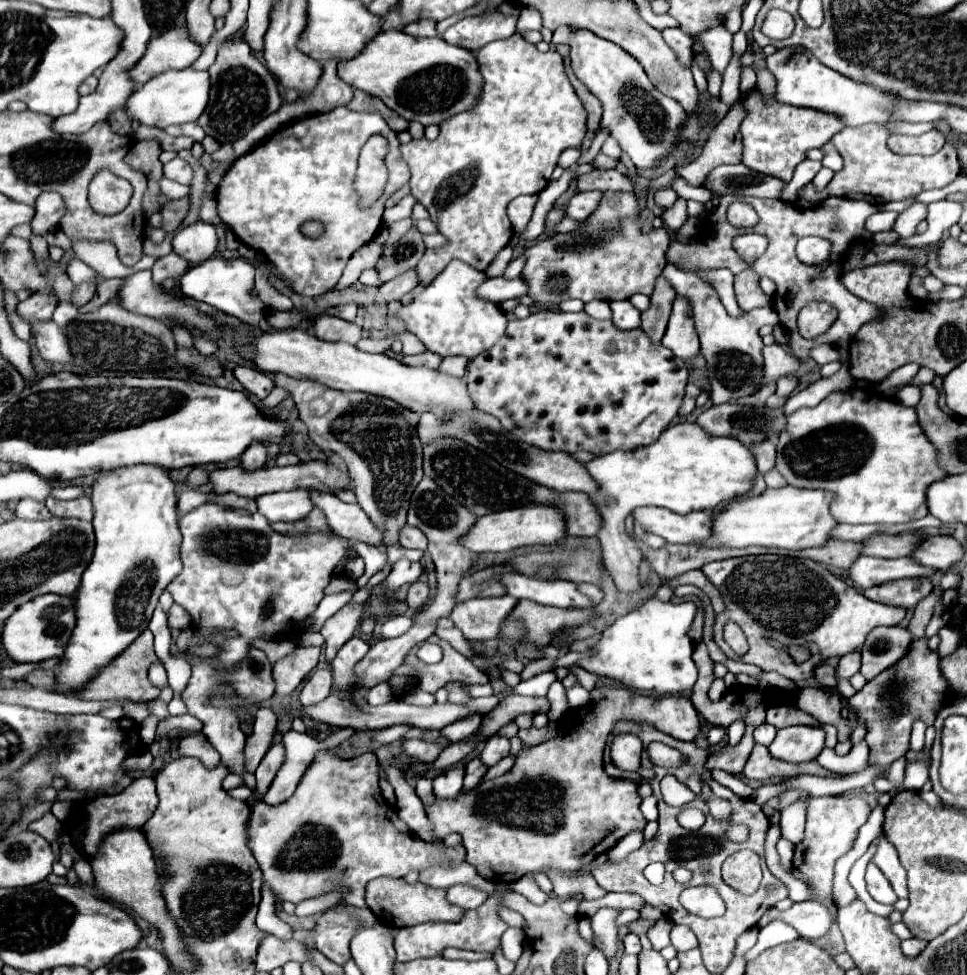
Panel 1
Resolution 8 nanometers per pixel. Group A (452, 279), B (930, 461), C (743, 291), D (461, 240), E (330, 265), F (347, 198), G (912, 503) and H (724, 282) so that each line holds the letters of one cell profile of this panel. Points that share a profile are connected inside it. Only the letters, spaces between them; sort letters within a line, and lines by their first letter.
A
B G
C
D
E F
H

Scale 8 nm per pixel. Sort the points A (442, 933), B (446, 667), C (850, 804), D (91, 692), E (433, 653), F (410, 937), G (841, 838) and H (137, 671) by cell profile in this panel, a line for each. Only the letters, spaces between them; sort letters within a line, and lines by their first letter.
A F
B
C G
D H
E

